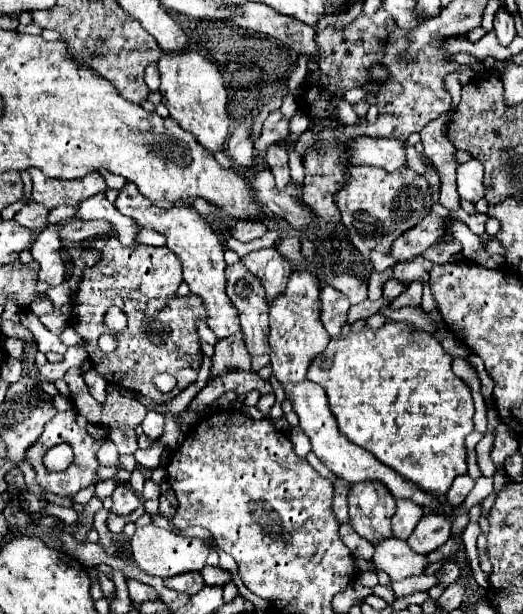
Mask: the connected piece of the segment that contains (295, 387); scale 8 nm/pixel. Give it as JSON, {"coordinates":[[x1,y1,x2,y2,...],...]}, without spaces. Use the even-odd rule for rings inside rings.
{"coordinates":[[298,272,298,276,290,276,286,290,280,292,272,302,270,302,270,324,268,324,268,344,270,344,270,366,274,370,274,376,278,382,284,386,286,398,292,402,294,412,300,418,300,428,312,442,312,452,342,480,350,484,358,482,382,482,390,494,400,500,412,500,414,504,426,508,426,512,434,514,446,514,442,510,440,498,426,494,420,490,416,484,408,482,406,478,400,478,394,470,388,470,382,462,376,462,368,450,348,442,344,434,340,434,336,420,332,418,332,412,328,410,328,400,324,398,324,388,316,386,314,382,308,382,306,372,308,372,308,362,324,350,324,346,330,342,328,332,324,330,320,322,320,284,310,272]]}

